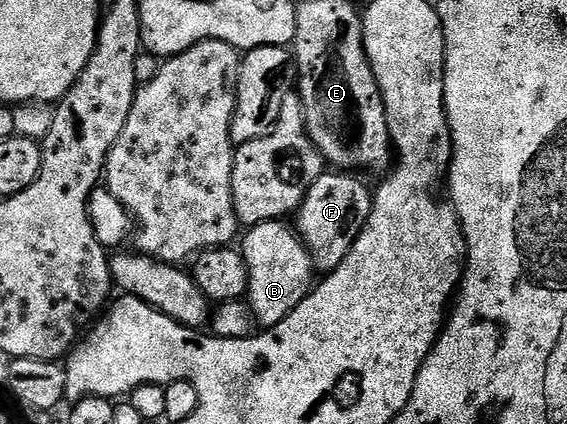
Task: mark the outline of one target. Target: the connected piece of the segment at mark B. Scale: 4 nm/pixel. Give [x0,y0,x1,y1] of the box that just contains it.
[240,219,315,329]

